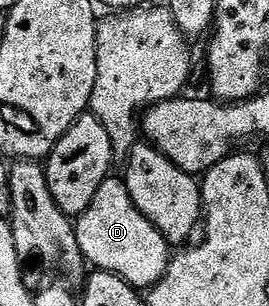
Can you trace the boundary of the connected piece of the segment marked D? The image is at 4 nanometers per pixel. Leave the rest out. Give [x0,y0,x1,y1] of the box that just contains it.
[76,176,171,288]

